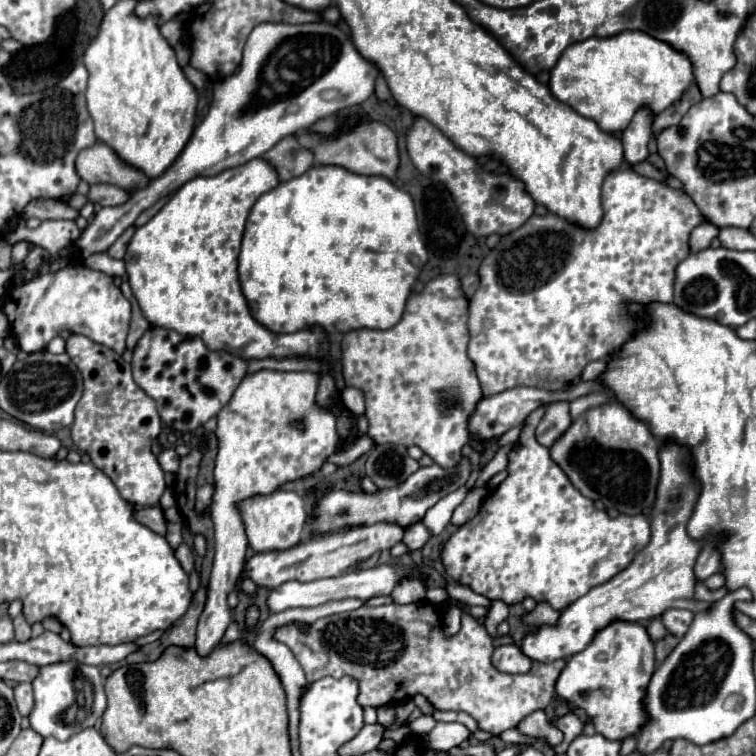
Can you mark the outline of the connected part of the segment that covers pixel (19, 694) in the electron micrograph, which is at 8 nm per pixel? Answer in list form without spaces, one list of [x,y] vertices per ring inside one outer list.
[[[19,683],[15,687],[15,699],[17,699],[19,713],[23,717],[29,717],[31,709],[33,709],[33,687],[31,687],[31,683]]]

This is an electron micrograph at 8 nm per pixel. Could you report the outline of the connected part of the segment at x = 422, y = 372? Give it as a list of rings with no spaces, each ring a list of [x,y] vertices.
[[[439,275],[433,281],[429,281],[425,285],[425,289],[421,293],[411,293],[405,305],[405,313],[401,317],[401,321],[397,325],[393,325],[391,329],[385,329],[383,333],[367,333],[367,329],[359,329],[359,331],[351,331],[345,333],[341,339],[343,345],[343,359],[341,359],[341,371],[345,377],[347,387],[357,387],[365,393],[367,399],[367,419],[369,419],[369,435],[375,439],[375,443],[403,443],[405,447],[409,445],[419,445],[423,449],[423,453],[431,455],[433,461],[445,469],[455,467],[457,463],[461,463],[463,459],[463,445],[469,443],[469,433],[467,433],[467,415],[471,415],[471,411],[475,409],[475,403],[483,397],[481,387],[479,387],[479,379],[475,375],[475,367],[467,355],[467,345],[469,345],[469,331],[467,331],[467,299],[461,291],[459,279],[455,275]]]

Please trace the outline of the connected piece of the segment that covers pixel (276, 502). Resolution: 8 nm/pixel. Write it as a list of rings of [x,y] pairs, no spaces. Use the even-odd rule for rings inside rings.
[[[281,489],[271,495],[257,495],[255,499],[247,499],[247,503],[241,503],[241,511],[249,545],[255,551],[285,551],[301,543],[301,531],[307,521],[307,505],[297,493]]]

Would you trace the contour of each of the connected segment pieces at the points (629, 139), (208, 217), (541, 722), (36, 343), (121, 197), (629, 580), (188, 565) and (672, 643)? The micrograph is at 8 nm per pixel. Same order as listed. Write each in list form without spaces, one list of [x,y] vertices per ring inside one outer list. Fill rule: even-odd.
[[[643,107],[635,113],[633,121],[629,123],[629,127],[621,135],[623,149],[625,149],[625,163],[629,167],[633,167],[641,161],[647,161],[647,157],[649,157],[647,143],[651,139],[651,121],[653,121],[651,111],[647,111]]]
[[[251,159],[245,165],[227,169],[215,177],[199,177],[187,181],[179,191],[173,193],[173,197],[163,205],[163,209],[151,217],[145,225],[137,227],[133,239],[129,241],[127,247],[127,275],[129,275],[129,285],[139,301],[139,307],[145,315],[145,319],[157,327],[171,327],[179,331],[181,335],[199,335],[207,347],[211,349],[223,349],[231,355],[239,355],[245,359],[263,359],[263,357],[293,357],[293,355],[311,355],[311,357],[321,357],[323,359],[323,373],[321,373],[321,383],[319,383],[319,395],[317,403],[321,407],[331,407],[335,415],[339,415],[339,435],[349,437],[351,427],[357,425],[357,417],[343,407],[343,403],[337,397],[337,387],[333,377],[329,375],[331,363],[325,357],[327,351],[327,333],[321,331],[319,327],[315,329],[303,329],[295,333],[273,333],[267,331],[261,323],[257,323],[251,313],[247,299],[241,291],[239,283],[239,273],[237,273],[237,257],[239,257],[239,243],[243,239],[245,231],[245,221],[255,205],[255,199],[259,195],[275,189],[281,183],[275,167],[267,159]]]
[[[535,711],[535,715],[529,715],[527,719],[523,719],[523,723],[519,723],[517,727],[521,733],[537,737],[537,739],[545,739],[551,747],[557,747],[559,743],[563,743],[563,731],[557,729],[553,725],[551,719],[547,719],[547,715],[543,711]]]
[[[75,259],[75,263],[69,263],[69,267],[59,269],[57,273],[47,273],[17,289],[9,289],[3,301],[3,313],[7,315],[17,341],[21,341],[21,349],[27,353],[43,351],[47,343],[63,331],[87,335],[95,343],[103,343],[113,351],[123,353],[131,305],[113,283],[111,275],[93,271]]]
[[[97,183],[97,185],[91,185],[89,191],[87,191],[87,199],[91,203],[97,203],[97,205],[119,205],[119,203],[125,203],[129,199],[129,193],[115,187],[115,185],[109,185],[109,183]]]
[[[663,445],[659,449],[661,459],[661,479],[657,487],[657,499],[651,513],[651,541],[633,563],[617,573],[603,585],[593,587],[587,595],[577,599],[571,607],[567,607],[555,625],[539,625],[531,633],[527,633],[521,641],[521,651],[531,661],[551,663],[561,657],[571,657],[583,651],[599,631],[615,621],[641,621],[653,619],[665,613],[667,609],[689,609],[689,611],[709,611],[713,603],[693,599],[693,565],[703,547],[701,541],[695,541],[687,535],[685,525],[691,517],[695,499],[697,499],[697,481],[691,471],[691,455],[689,449],[679,445]]]
[[[185,543],[175,551],[175,557],[177,557],[177,561],[181,563],[181,567],[185,569],[185,573],[193,573],[193,571],[195,571],[193,553],[191,553],[191,549],[189,549]]]
[[[665,635],[665,639],[661,639],[659,643],[655,643],[655,653],[657,653],[657,665],[661,665],[665,661],[665,657],[677,647],[679,639],[675,639],[673,635]]]

